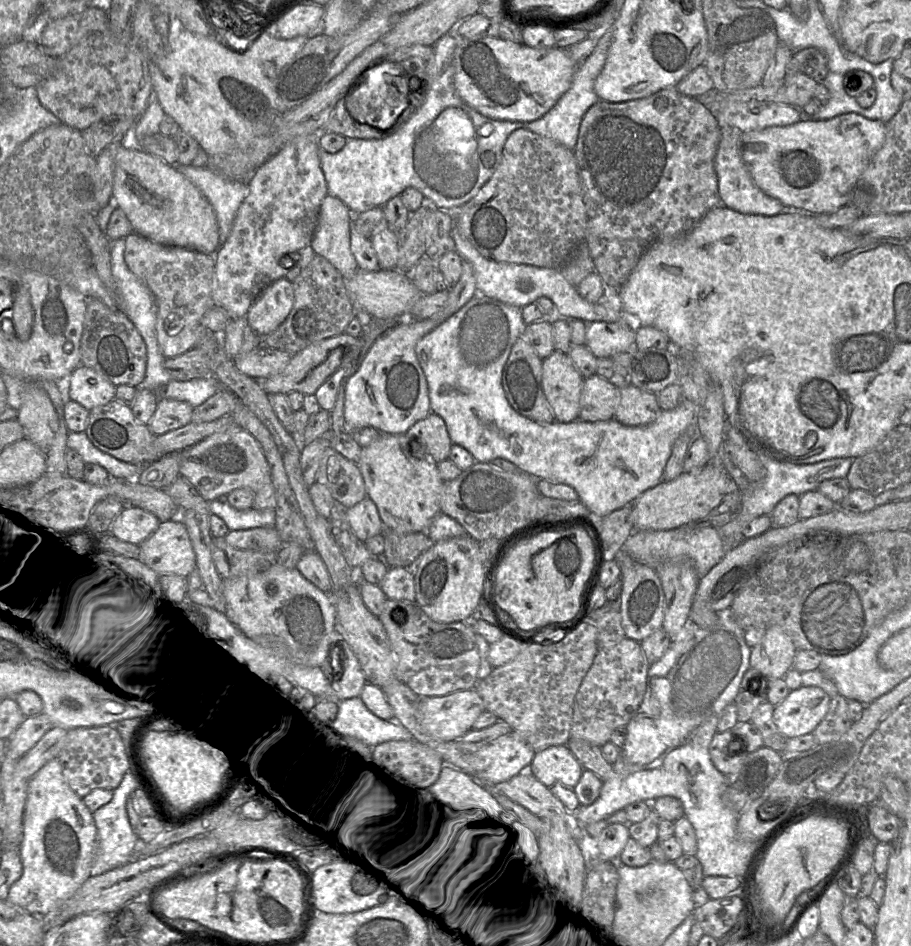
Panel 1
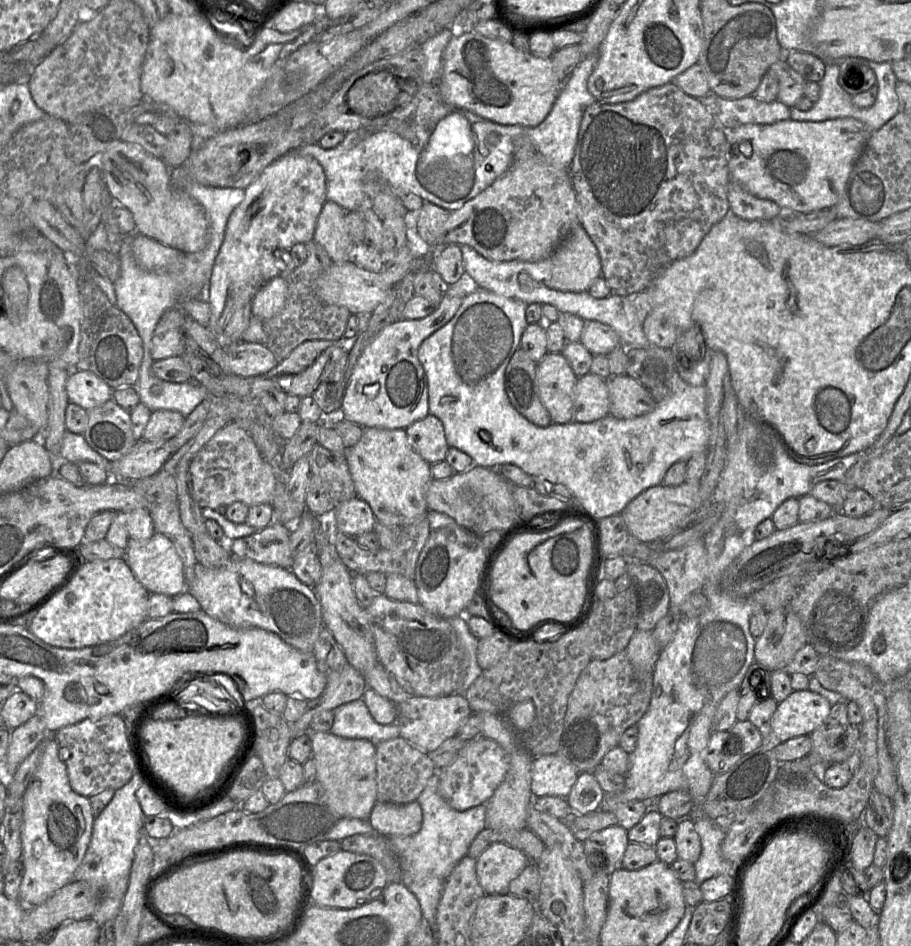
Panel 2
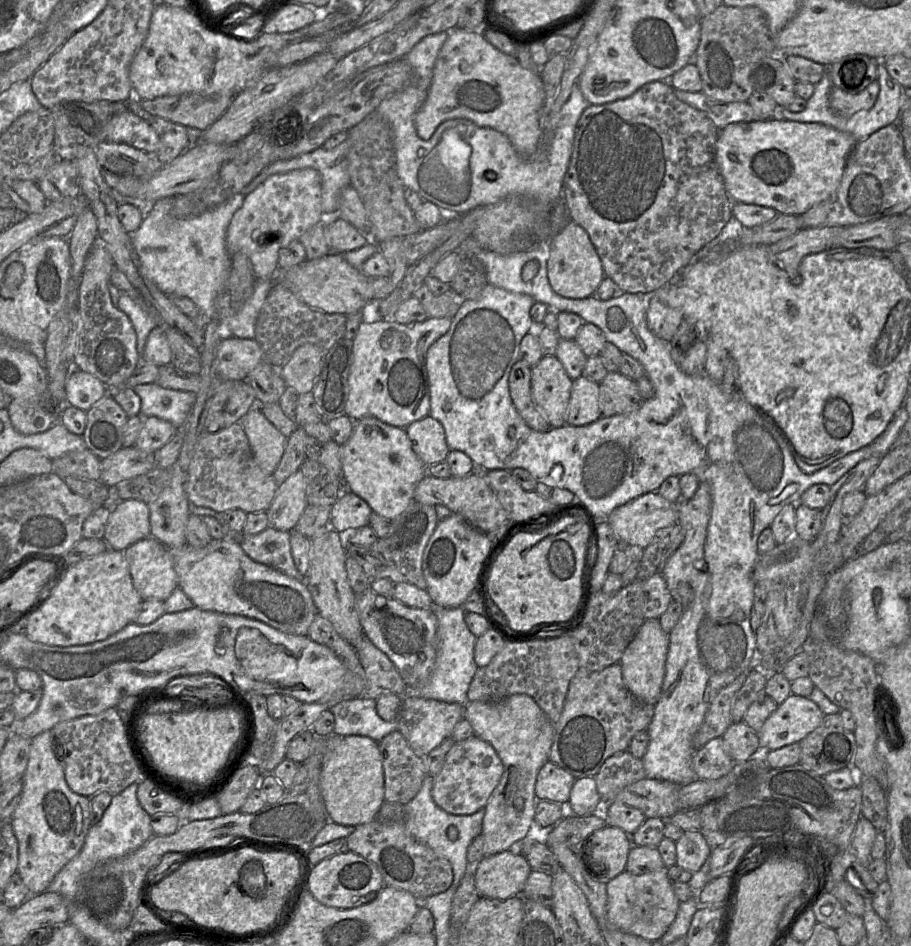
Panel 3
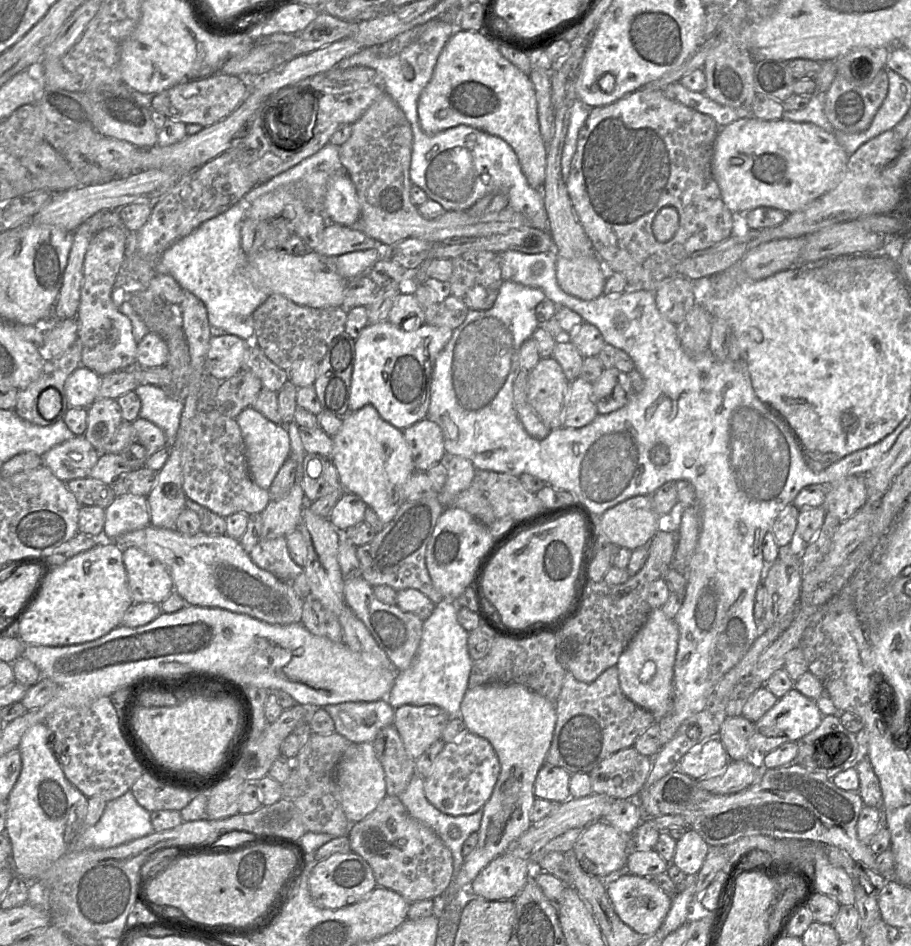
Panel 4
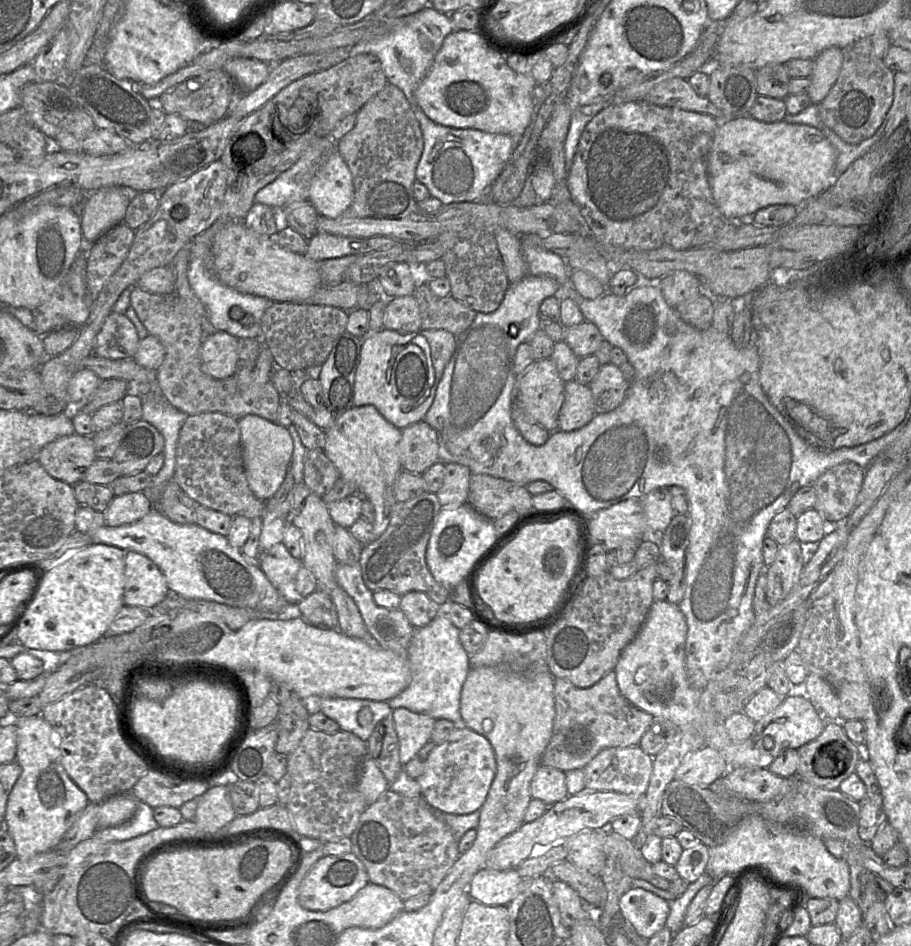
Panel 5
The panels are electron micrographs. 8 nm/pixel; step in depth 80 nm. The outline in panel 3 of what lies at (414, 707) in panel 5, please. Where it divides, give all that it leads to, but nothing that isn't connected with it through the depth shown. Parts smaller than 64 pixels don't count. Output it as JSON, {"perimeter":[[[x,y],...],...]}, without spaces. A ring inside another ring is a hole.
{"perimeter":[[[432,602],[432,611],[438,620],[437,656],[434,669],[425,683],[417,686],[405,685],[402,697],[419,697],[465,705],[468,702],[467,691],[478,668],[474,660],[477,637],[466,625],[463,607],[439,607]]]}

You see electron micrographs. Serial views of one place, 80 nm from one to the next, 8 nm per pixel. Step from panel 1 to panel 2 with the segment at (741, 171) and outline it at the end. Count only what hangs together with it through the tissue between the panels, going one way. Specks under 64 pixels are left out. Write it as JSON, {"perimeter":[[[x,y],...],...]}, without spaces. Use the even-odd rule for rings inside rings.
{"perimeter":[[[729,176],[728,202],[730,212],[745,220],[770,220],[781,215],[783,209],[774,201],[750,194]]]}

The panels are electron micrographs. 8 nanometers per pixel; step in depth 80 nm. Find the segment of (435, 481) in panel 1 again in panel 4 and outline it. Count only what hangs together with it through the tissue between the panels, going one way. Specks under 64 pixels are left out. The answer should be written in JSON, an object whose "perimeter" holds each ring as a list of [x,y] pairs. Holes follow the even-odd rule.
{"perimeter":[[[367,405],[343,419],[342,427],[332,437],[331,461],[335,466],[342,488],[358,495],[387,525],[405,502],[403,487],[415,472],[411,450],[404,433],[384,421],[377,410]]]}

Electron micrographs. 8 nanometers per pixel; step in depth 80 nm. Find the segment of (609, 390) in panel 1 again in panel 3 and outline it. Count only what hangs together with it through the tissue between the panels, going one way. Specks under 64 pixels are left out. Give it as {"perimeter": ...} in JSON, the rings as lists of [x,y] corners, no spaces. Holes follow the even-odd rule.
{"perimeter":[[[581,375],[573,381],[566,424],[584,426],[597,421],[601,417],[599,383]]]}

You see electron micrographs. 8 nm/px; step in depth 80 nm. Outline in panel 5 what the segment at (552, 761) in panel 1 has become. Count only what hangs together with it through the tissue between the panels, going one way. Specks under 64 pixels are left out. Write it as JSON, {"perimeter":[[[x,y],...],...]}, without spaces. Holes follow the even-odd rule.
{"perimeter":[[[540,765],[531,782],[531,796],[549,806],[565,800],[569,796],[565,772]]]}

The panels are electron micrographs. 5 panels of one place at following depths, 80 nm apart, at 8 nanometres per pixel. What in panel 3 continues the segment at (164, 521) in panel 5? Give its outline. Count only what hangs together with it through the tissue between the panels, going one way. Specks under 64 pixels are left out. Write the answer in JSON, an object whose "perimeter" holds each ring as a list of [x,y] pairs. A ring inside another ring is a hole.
{"perimeter":[[[225,537],[212,539],[203,548],[168,548],[178,576],[178,588],[193,602],[194,607],[203,611],[234,614],[261,621],[281,632],[308,636],[308,629],[318,614],[311,593],[303,580],[295,580],[282,572],[253,561],[240,546],[239,539]]]}

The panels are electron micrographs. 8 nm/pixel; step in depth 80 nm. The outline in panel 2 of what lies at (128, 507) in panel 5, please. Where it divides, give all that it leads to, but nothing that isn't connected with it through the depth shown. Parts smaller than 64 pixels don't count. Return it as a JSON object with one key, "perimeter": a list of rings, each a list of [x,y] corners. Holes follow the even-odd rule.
{"perimeter":[[[145,509],[117,512],[105,539],[113,546],[126,550],[130,544],[146,542],[155,532],[150,513]]]}

